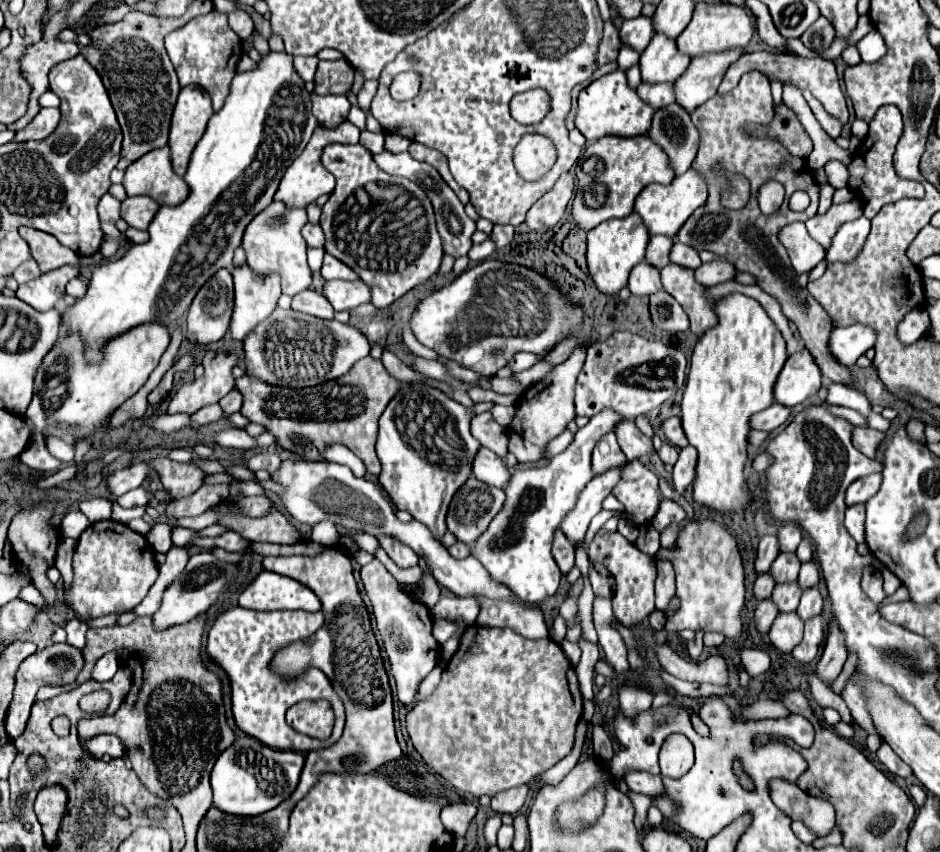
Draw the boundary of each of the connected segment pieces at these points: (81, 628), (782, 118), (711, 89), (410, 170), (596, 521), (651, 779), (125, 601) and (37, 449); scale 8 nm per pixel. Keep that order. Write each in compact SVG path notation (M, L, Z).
M72 618L72 620L68 620L66 622L66 626L64 626L64 630L66 630L66 634L68 634L68 638L66 638L66 644L70 644L70 646L76 646L76 648L84 648L84 644L86 644L86 624L82 622L82 620L78 620L78 618Z
M784 102L776 106L774 118L770 124L766 126L746 124L744 132L752 134L754 138L770 138L770 140L782 142L782 146L786 146L794 156L800 156L800 158L806 158L812 152L812 140L808 132Z
M728 50L728 54L706 54L704 58L694 58L684 72L684 78L676 82L674 94L676 102L686 110L692 112L710 100L726 72L726 68L742 54L744 50Z
M382 152L382 154L376 154L376 164L392 174L392 176L402 176L402 178L408 178L412 180L414 184L418 184L430 198L432 206L434 206L434 212L436 212L436 222L438 222L438 232L440 232L440 238L442 238L442 248L446 254L452 254L454 258L460 258L462 254L468 254L468 250L472 248L472 240L470 236L474 234L476 230L476 222L472 218L468 218L468 214L464 212L464 204L458 200L458 196L452 192L452 188L440 178L440 174L426 162L418 162L414 160L408 152L402 152L402 154L390 154L390 152Z
M602 510L600 511L591 521L589 528L587 530L584 544L588 545L593 540L593 537L597 534L598 530L602 528L606 521L614 516L614 511Z
M628 770L628 772L624 774L624 782L628 784L630 790L642 792L642 794L646 794L646 796L658 796L658 794L664 794L664 788L662 788L660 778L648 774L648 772Z
M114 520L94 522L82 532L82 536L78 538L76 552L74 552L72 568L74 568L74 578L72 578L72 584L66 594L66 604L82 618L98 618L98 616L106 616L106 614L134 610L144 600L144 596L148 594L148 590L152 588L152 584L158 578L154 550L148 544L148 540L142 534L136 534L134 530L130 530L126 524L120 524Z
M38 434L38 436L32 436L32 442L28 444L28 448L26 448L24 454L20 456L20 460L22 460L28 468L32 468L32 470L36 470L36 472L56 472L56 470L62 466L60 460L56 460L54 456L48 454L44 436L40 436L40 434Z

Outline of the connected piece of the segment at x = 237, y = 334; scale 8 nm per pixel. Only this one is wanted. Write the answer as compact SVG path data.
M248 264L234 266L234 314L230 332L236 340L244 340L244 334L256 326L256 322L268 318L280 298L280 276L260 276L250 270Z

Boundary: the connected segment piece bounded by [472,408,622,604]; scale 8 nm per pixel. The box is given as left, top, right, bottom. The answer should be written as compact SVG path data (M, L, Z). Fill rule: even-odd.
M612 408L602 410L592 416L590 422L574 434L572 444L558 456L550 460L546 468L516 470L510 478L506 490L506 504L490 522L488 530L472 546L472 556L476 556L488 570L494 582L504 584L524 602L542 602L550 598L560 584L560 570L552 558L552 538L560 528L562 518L576 504L578 492L592 478L590 454L594 444L602 434L612 432L620 424L622 416Z

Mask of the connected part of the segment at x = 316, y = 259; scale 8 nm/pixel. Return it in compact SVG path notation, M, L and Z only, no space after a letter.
M308 248L308 264L310 264L312 272L320 270L322 258L324 258L324 248Z

